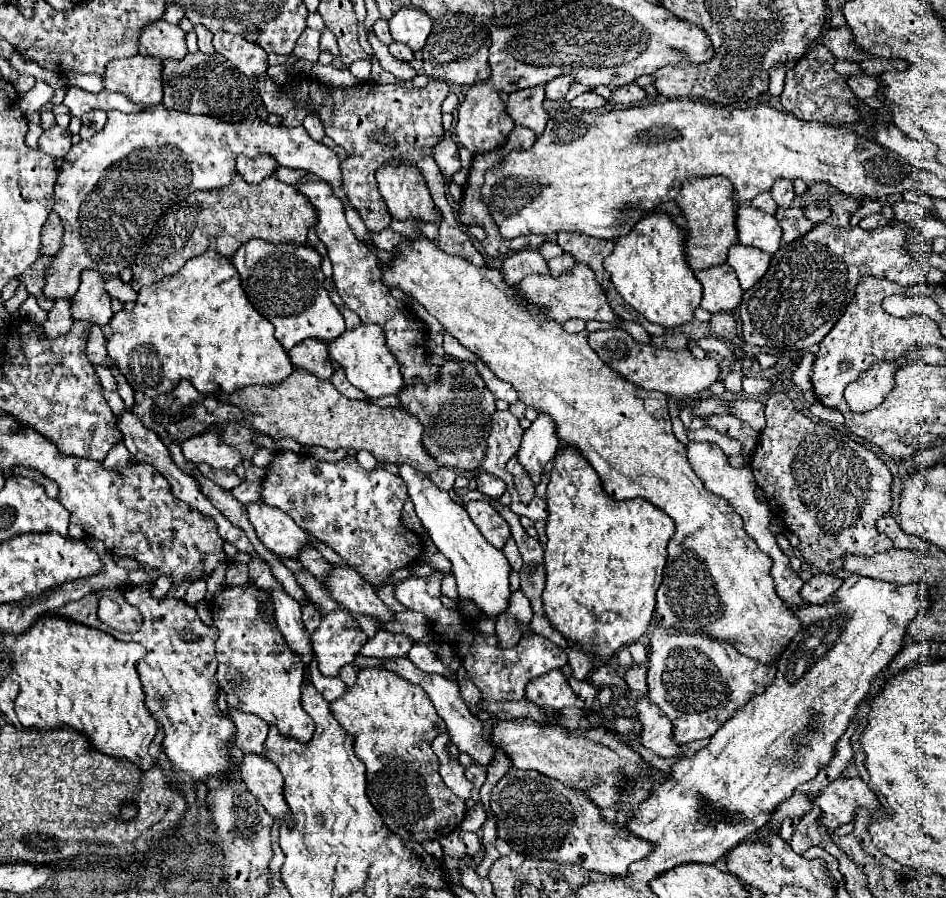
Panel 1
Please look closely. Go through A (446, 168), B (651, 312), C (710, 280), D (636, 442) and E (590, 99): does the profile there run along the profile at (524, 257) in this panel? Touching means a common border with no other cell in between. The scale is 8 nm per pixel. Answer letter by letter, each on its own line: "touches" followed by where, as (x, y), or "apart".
A: apart
B: apart
C: apart
D: touches (504, 280)
E: apart

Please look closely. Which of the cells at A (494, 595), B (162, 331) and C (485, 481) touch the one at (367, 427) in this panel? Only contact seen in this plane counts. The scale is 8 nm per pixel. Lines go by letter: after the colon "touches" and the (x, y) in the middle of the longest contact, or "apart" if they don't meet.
A: touches (414, 468)
B: touches (258, 385)
C: apart

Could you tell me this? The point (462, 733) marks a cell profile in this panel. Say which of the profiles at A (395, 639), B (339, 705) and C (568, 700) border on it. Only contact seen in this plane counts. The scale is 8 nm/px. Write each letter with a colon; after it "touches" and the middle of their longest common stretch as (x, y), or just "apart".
A: touches (395, 657)
B: touches (422, 691)
C: apart

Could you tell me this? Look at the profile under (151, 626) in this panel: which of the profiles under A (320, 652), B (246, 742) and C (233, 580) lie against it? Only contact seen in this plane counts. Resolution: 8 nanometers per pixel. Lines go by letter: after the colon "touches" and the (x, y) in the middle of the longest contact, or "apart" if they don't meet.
A: apart
B: touches (235, 728)
C: apart

